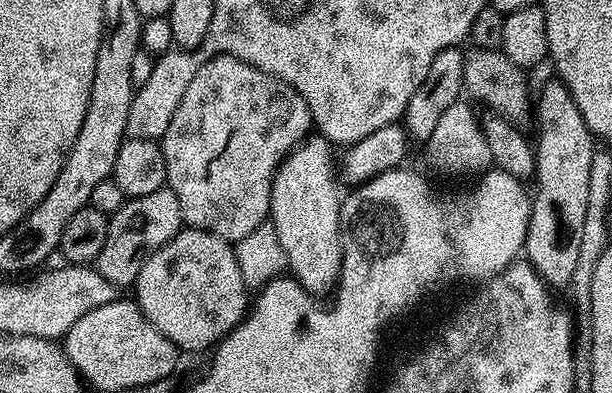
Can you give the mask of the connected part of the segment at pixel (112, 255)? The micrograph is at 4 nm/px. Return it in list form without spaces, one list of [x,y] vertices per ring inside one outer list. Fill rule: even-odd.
[[[167,185],[154,193],[146,193],[146,197],[125,198],[124,204],[108,216],[106,245],[102,245],[102,253],[98,253],[95,269],[117,289],[131,288],[142,265],[146,265],[148,258],[162,249],[162,245],[166,245],[166,241],[174,238],[184,226],[182,205],[178,205],[178,197]]]

